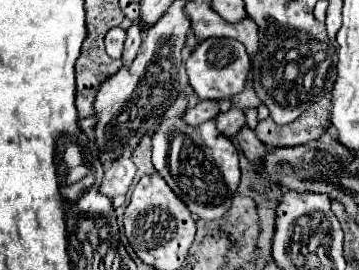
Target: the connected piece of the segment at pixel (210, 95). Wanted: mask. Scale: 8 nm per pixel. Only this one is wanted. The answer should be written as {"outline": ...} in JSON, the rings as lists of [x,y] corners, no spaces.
{"outline":[[[215,37],[201,41],[185,61],[189,85],[199,95],[199,99],[215,99],[215,101],[229,99],[241,93],[245,87],[249,67],[251,65],[249,55],[245,53],[245,45],[233,39],[215,39]]]}

